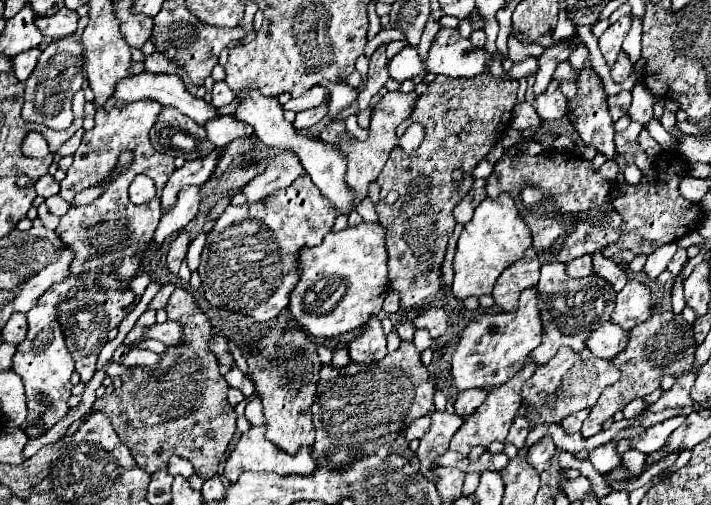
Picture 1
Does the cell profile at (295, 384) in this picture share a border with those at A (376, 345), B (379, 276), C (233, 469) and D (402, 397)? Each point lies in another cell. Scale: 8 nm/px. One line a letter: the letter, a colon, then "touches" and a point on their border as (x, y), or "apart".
A: apart
B: touches (301, 328)
C: touches (280, 448)
D: touches (311, 404)

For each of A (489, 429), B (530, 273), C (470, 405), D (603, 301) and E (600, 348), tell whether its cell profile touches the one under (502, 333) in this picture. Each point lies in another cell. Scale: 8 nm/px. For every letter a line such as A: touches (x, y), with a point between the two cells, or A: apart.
A: touches (511, 378)
B: touches (518, 299)
C: touches (474, 387)
D: touches (540, 320)
E: apart

